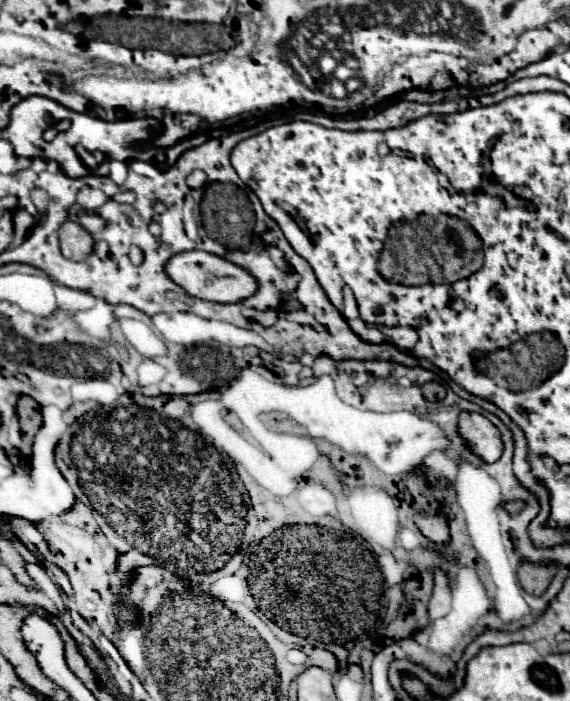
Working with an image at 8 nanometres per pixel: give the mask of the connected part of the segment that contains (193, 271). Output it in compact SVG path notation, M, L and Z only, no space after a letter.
M184 251L172 255L164 265L164 271L188 295L212 303L238 303L256 291L256 279L250 273L242 271L238 265L228 263L226 259L218 259L218 255L206 255L206 251Z

